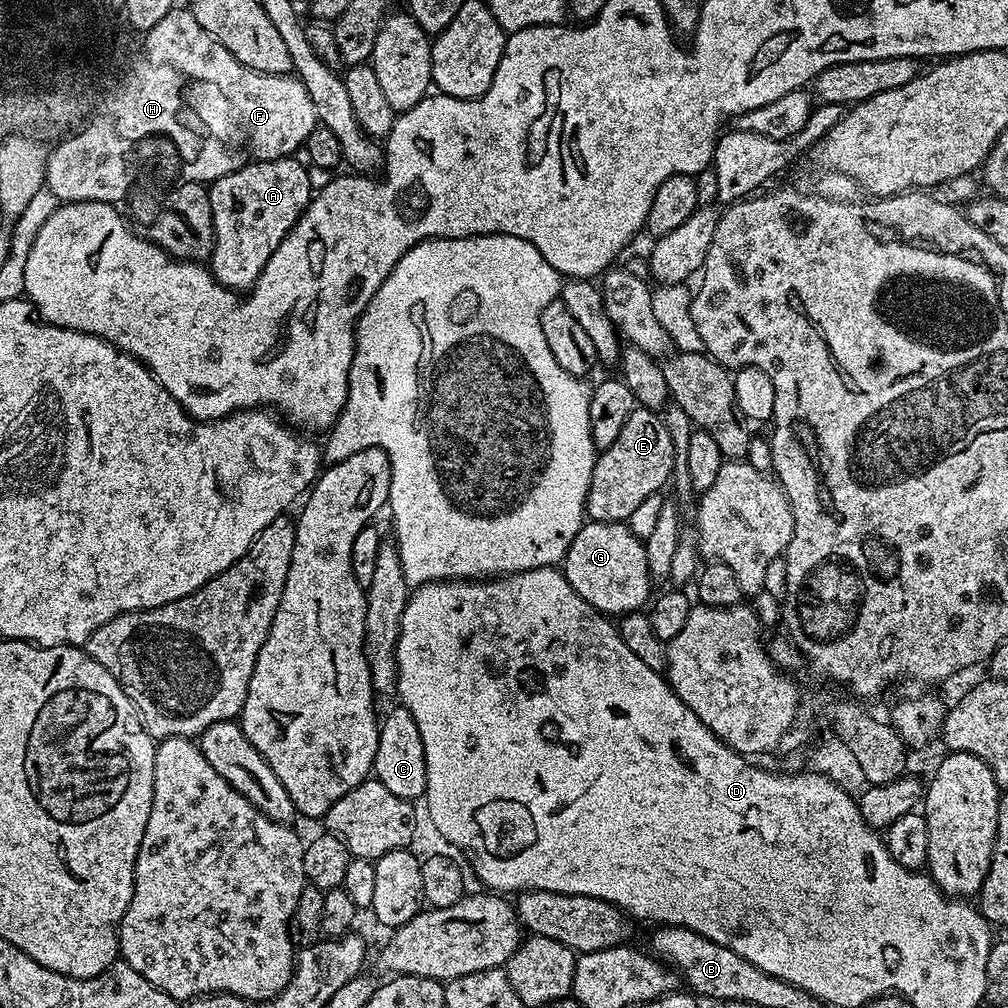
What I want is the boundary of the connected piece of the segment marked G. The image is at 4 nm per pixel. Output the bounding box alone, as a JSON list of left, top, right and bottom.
[562,520,654,618]

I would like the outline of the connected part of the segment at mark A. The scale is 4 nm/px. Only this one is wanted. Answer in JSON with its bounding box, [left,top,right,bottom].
[208,156,314,289]

